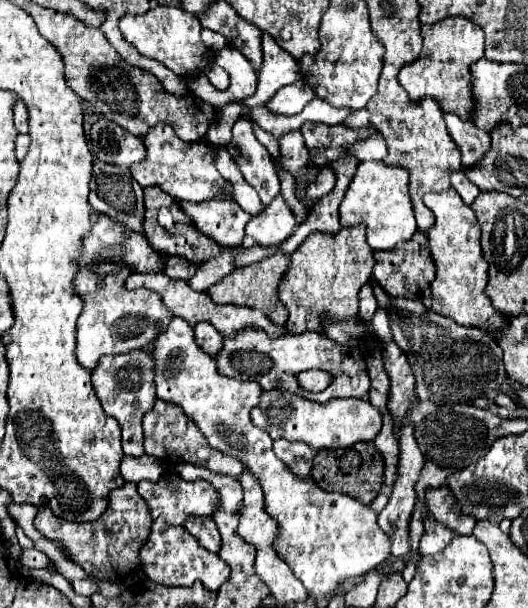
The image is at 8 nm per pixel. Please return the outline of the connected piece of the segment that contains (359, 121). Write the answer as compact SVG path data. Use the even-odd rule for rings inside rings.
M366 109L356 110L346 118L343 124L355 130L371 128L369 118L370 113Z

